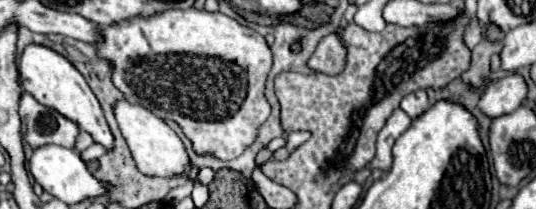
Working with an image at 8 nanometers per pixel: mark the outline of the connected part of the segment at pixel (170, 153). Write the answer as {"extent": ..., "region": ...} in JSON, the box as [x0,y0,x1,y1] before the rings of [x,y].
{"extent":[113,98,189,176],"region":[[[123,98],[123,100],[115,102],[113,112],[115,112],[117,124],[121,128],[121,134],[127,140],[127,146],[133,154],[133,160],[137,162],[137,168],[143,174],[177,176],[177,174],[185,174],[189,170],[189,158],[187,158],[187,150],[185,150],[181,138],[161,118],[157,118],[151,110]]]}

